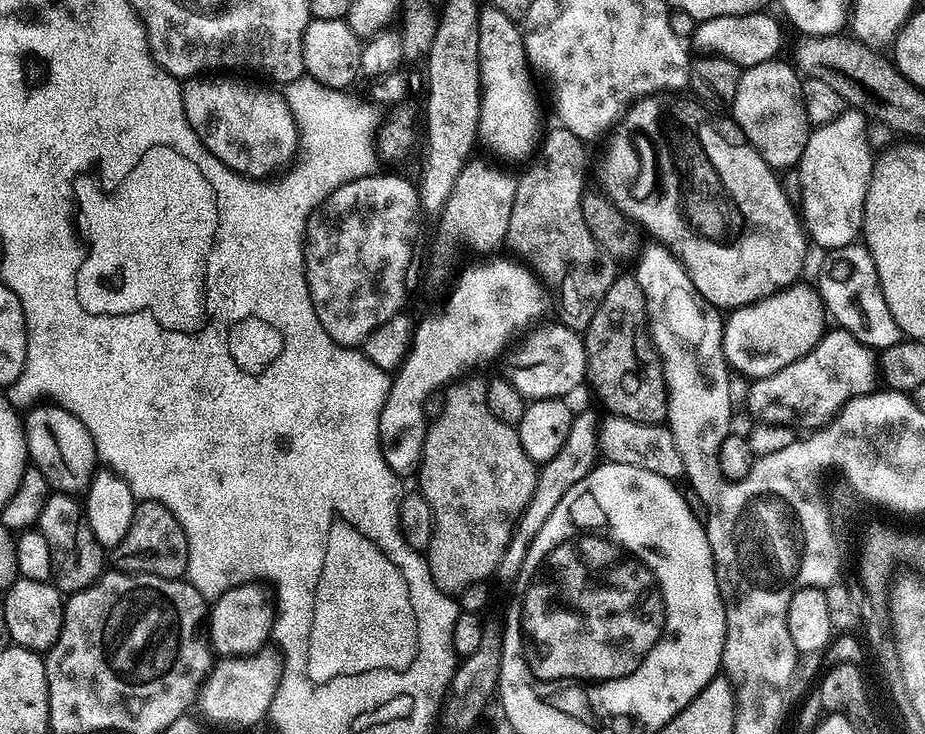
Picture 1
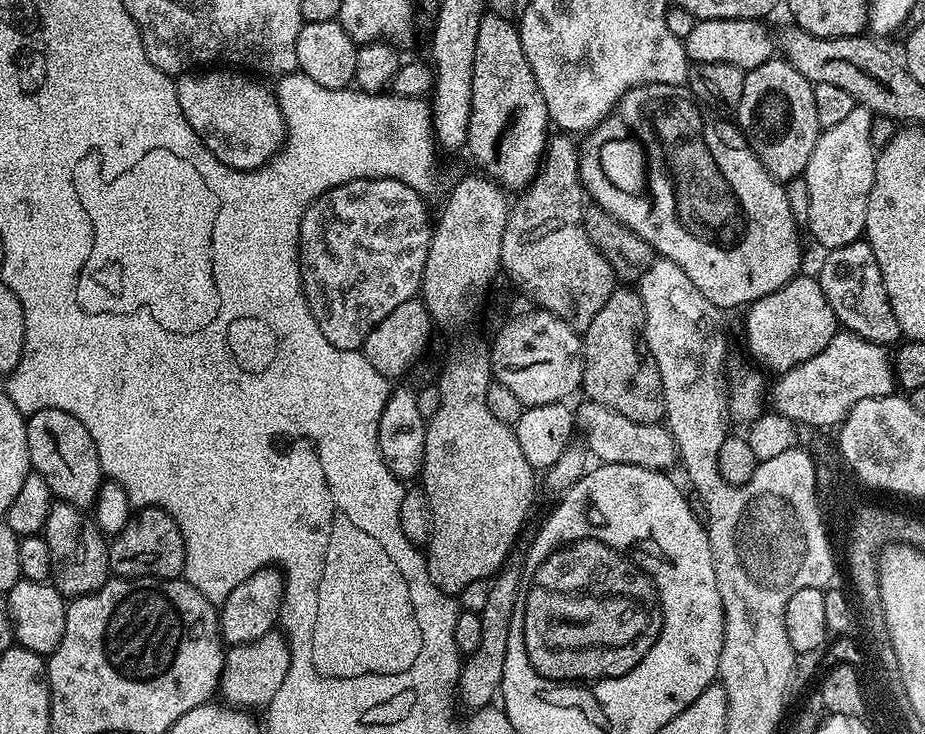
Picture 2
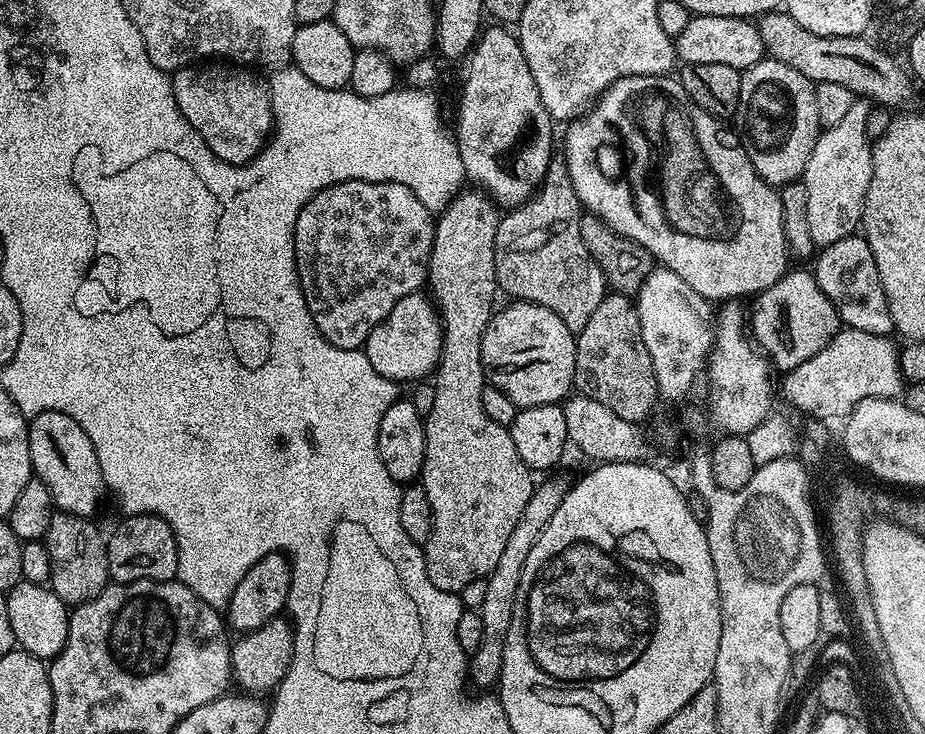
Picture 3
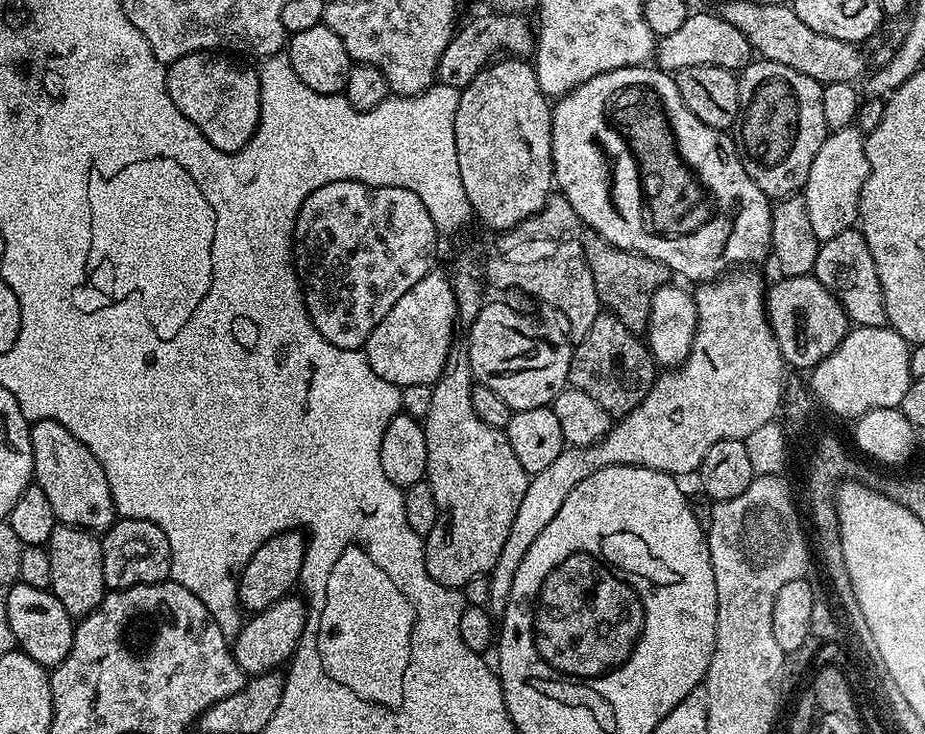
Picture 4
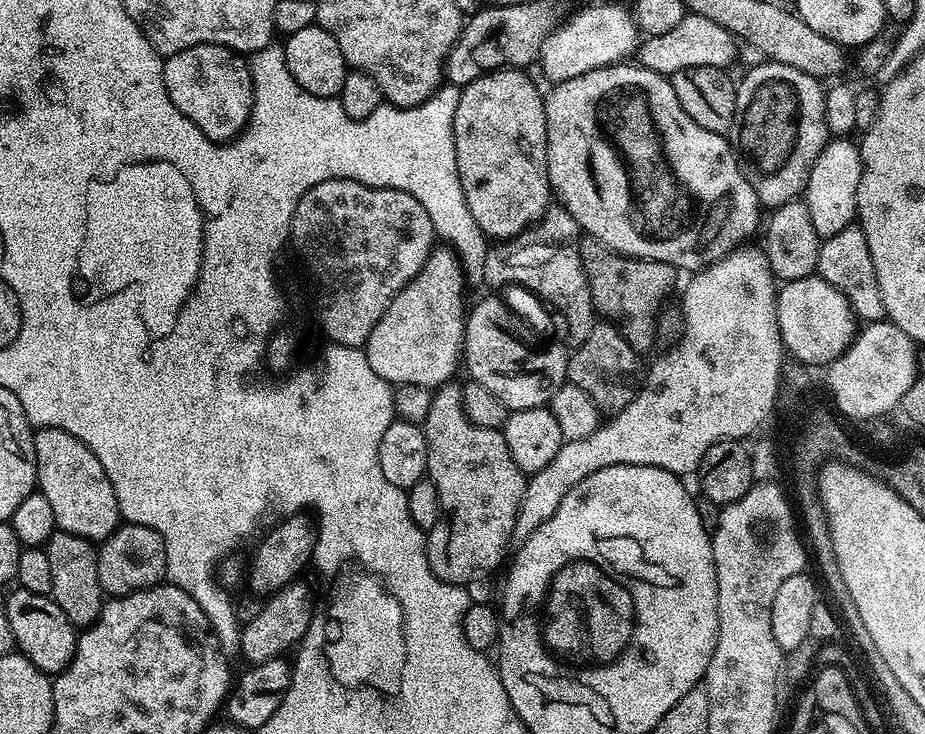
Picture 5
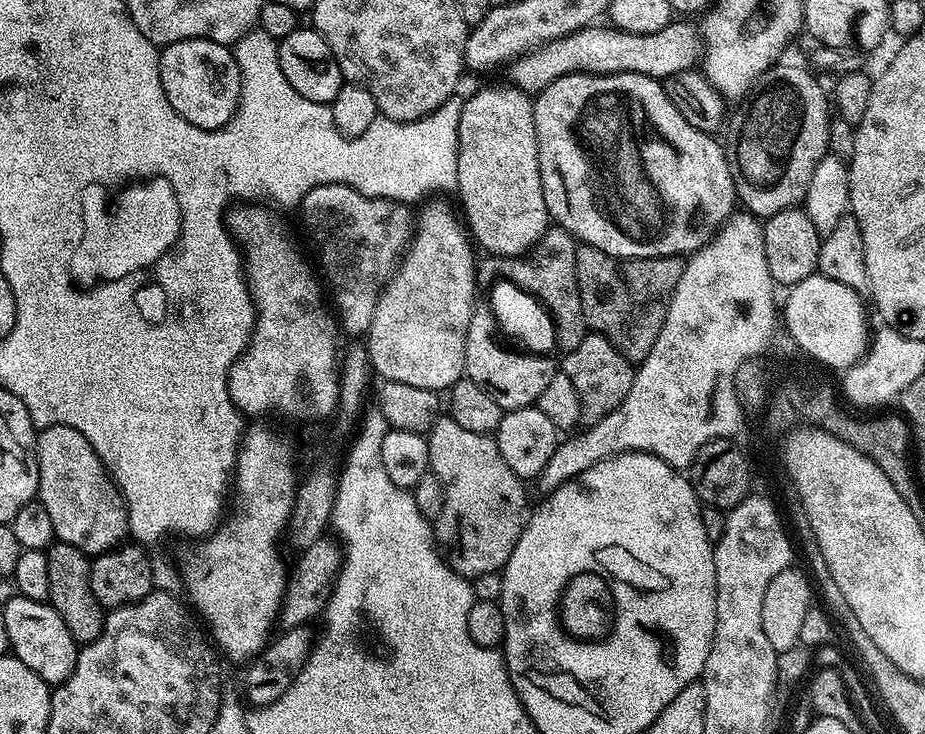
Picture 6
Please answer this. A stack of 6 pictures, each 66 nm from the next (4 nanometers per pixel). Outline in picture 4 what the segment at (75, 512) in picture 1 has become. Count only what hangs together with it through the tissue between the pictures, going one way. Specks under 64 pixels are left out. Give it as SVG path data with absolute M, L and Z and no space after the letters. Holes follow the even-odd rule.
M57 523L47 542L50 554L51 591L74 618L89 616L104 601L106 589L102 574L101 537L85 528L71 528Z

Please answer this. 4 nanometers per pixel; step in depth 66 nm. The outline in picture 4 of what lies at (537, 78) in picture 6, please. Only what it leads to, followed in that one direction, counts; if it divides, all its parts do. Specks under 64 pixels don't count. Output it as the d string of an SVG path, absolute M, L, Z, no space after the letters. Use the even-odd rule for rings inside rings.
M693 11L682 22L682 27L674 30L674 34L659 37L654 53L654 60L661 69L675 74L679 68L686 66L722 66L740 70L749 63L753 55L752 48L746 42L742 30L738 26L730 26L720 15L708 12Z

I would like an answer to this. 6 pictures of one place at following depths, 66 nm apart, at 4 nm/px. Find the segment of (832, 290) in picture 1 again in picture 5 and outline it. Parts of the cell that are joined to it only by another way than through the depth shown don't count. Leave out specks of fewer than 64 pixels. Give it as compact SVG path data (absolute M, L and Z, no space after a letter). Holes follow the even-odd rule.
M860 227L838 230L838 234L823 237L816 272L847 298L857 321L885 319L882 294L878 290L878 274L874 274L874 258L870 258L870 246L866 246L866 234Z

